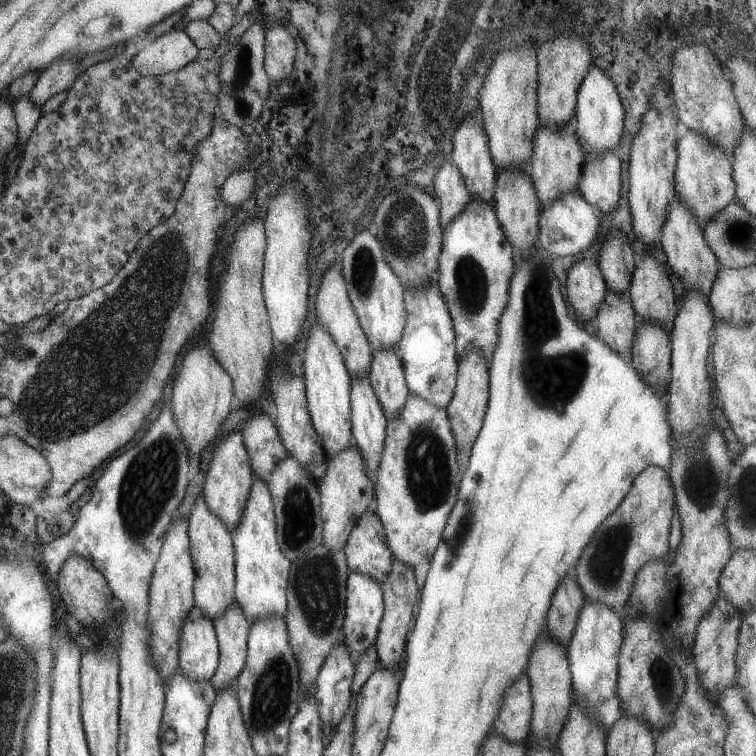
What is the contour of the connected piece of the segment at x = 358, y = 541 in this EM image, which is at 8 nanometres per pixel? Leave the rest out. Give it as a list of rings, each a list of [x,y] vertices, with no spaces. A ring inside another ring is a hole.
[[[371,508],[358,518],[343,548],[350,572],[368,574],[382,584],[392,568],[392,553],[384,525]]]

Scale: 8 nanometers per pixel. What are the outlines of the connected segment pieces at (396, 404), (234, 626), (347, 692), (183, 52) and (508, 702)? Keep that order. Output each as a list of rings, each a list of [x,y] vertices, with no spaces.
[[[390,348],[374,350],[368,378],[384,410],[384,416],[387,420],[394,420],[410,394],[405,381],[405,370],[396,351]]]
[[[238,601],[228,606],[213,620],[219,644],[219,663],[214,676],[209,680],[215,694],[222,690],[236,690],[236,678],[244,670],[247,640],[251,624],[246,620]]]
[[[332,646],[315,682],[314,700],[318,702],[318,714],[322,720],[324,748],[330,742],[334,726],[342,720],[350,706],[355,663],[346,646]]]
[[[172,29],[145,44],[133,57],[134,68],[142,76],[176,72],[199,55],[199,48],[184,30]]]
[[[526,674],[518,676],[512,686],[504,690],[502,704],[504,706],[500,706],[492,728],[508,740],[522,740],[521,743],[525,744],[530,734],[530,720],[534,708]]]

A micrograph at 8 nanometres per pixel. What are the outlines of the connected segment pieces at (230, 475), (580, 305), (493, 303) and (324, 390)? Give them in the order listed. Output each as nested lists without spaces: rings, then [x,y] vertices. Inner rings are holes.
[[[233,430],[228,436],[220,435],[212,449],[212,460],[210,460],[208,474],[206,474],[203,497],[208,504],[208,508],[210,508],[210,512],[216,514],[226,524],[226,528],[230,532],[234,532],[238,528],[240,514],[246,506],[250,486],[254,482],[251,460],[244,444],[243,432]]]
[[[584,258],[568,270],[567,295],[578,318],[594,324],[608,285],[594,258]]]
[[[472,199],[443,230],[436,277],[454,320],[458,360],[462,360],[468,350],[480,350],[489,363],[498,346],[498,325],[508,304],[510,278],[516,265],[514,247],[508,242],[497,215],[493,205]]]
[[[314,322],[306,340],[306,356],[304,357],[304,374],[308,412],[312,418],[312,426],[318,433],[327,458],[334,458],[334,454],[346,450],[354,444],[352,437],[352,410],[350,410],[351,376],[346,368],[342,352],[338,350],[334,338],[322,324]]]

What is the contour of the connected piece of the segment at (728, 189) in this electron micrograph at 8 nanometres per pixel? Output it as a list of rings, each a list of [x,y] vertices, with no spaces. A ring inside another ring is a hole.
[[[688,130],[686,136],[677,141],[677,163],[675,166],[675,190],[678,198],[686,202],[698,224],[704,228],[712,216],[722,212],[735,200],[736,183],[733,177],[733,161],[722,149],[716,148],[712,140],[696,130]]]

